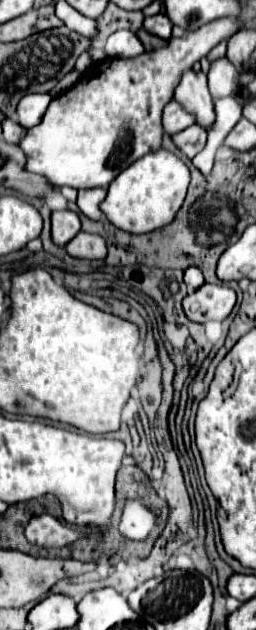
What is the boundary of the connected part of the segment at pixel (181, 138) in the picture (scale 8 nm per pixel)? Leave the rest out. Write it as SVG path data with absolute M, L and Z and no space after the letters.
M192 125L192 127L188 127L188 129L184 129L184 131L176 133L176 135L172 135L172 141L176 143L176 147L182 153L186 153L192 159L206 145L206 131L200 125Z

